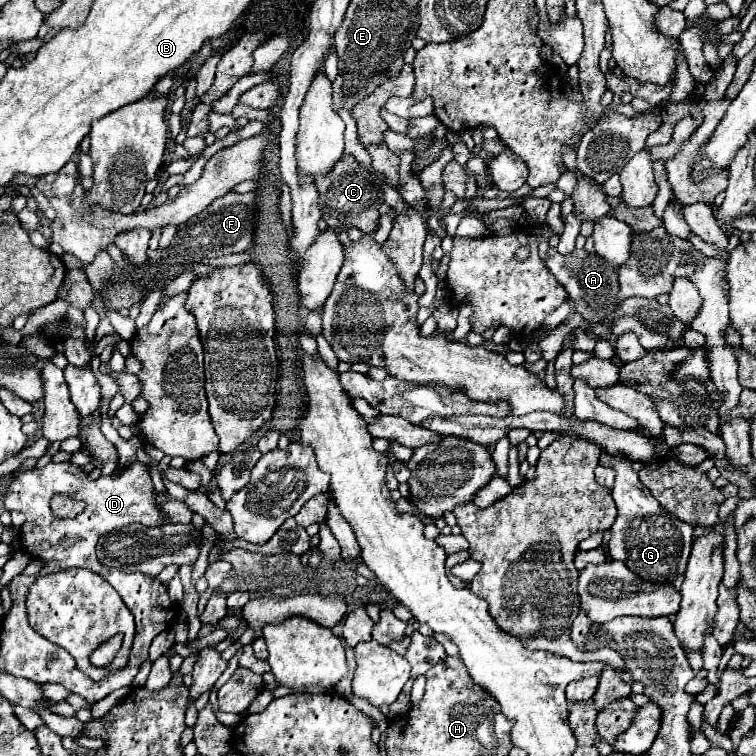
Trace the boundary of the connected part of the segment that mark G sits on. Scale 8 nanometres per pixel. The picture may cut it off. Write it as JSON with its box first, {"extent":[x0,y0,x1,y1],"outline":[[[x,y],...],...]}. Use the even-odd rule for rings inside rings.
{"extent":[599,452,693,584],"outline":[[[601,452],[599,458],[601,464],[611,464],[617,474],[615,474],[615,484],[613,484],[613,500],[617,504],[617,518],[611,526],[611,540],[607,544],[607,552],[613,560],[621,560],[625,562],[625,566],[629,566],[629,570],[633,570],[633,574],[637,574],[639,578],[645,578],[647,582],[661,582],[661,584],[673,584],[675,578],[679,574],[685,572],[689,554],[691,554],[691,544],[693,544],[693,526],[681,522],[679,518],[675,518],[673,514],[669,514],[667,510],[663,510],[659,506],[659,502],[651,496],[651,492],[639,482],[639,474],[631,468],[631,462],[623,456],[609,456],[605,452]]]}

